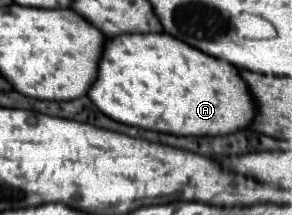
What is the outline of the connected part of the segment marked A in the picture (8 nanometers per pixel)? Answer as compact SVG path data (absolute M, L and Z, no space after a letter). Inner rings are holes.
M150 33L150 35L120 35L108 39L98 79L88 91L88 97L94 105L114 121L134 125L140 129L170 133L170 135L194 135L194 137L216 137L230 135L240 129L246 129L256 119L256 103L250 95L246 81L240 77L240 71L228 61L220 61L202 53L196 47L186 45L184 41L168 33Z

